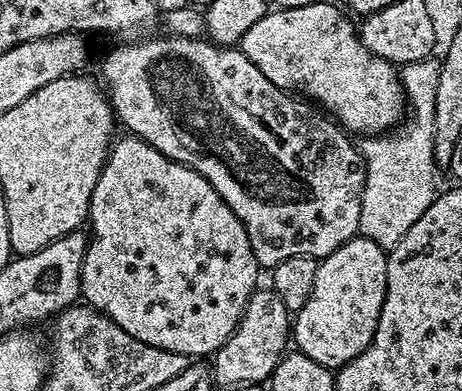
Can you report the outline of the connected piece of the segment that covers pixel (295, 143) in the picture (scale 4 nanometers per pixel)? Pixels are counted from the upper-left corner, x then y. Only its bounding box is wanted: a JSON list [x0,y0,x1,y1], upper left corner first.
[103,35,368,270]

